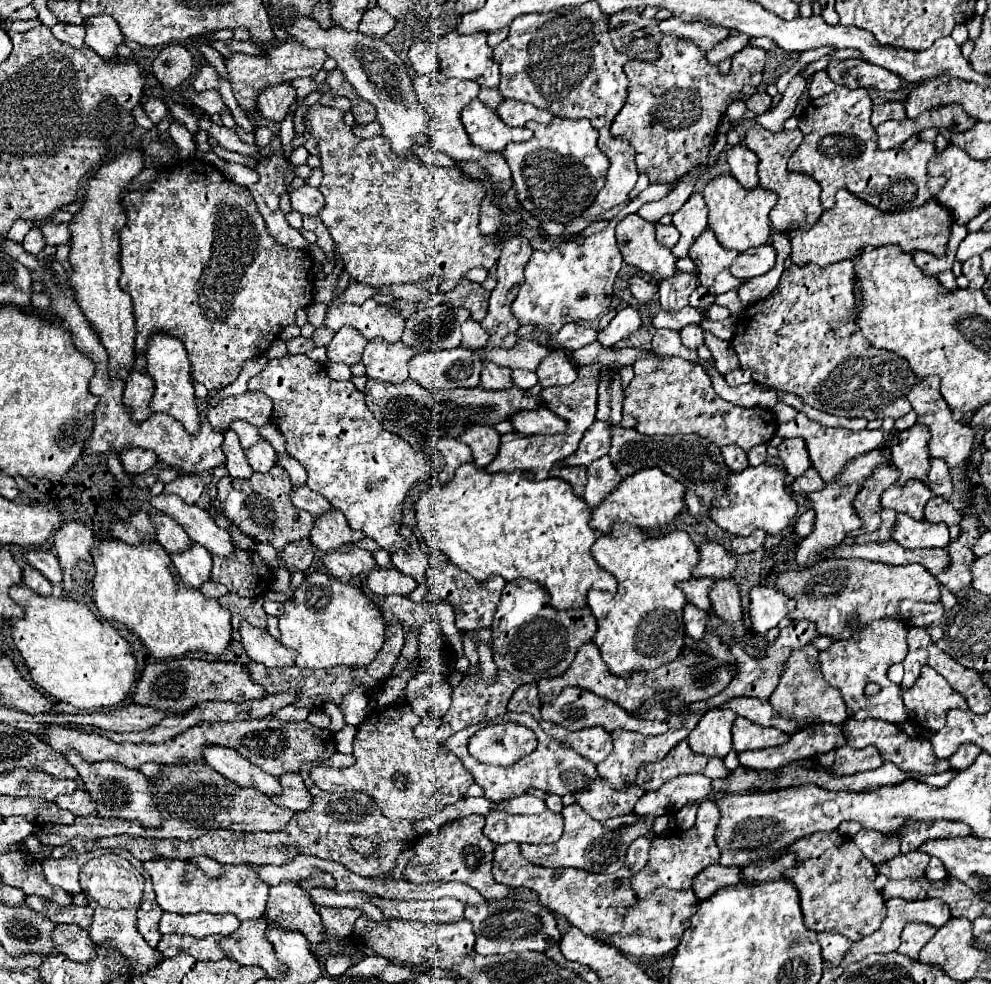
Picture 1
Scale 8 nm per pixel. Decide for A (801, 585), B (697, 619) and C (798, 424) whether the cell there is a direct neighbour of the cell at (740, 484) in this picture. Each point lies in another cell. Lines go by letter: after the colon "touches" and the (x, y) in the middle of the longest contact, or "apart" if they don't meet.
A: apart
B: apart
C: apart

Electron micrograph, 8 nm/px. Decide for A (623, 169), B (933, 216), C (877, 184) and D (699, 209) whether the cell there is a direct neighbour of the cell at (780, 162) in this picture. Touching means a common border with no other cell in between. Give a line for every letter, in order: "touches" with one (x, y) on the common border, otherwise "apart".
A: apart
B: touches (808, 228)
C: touches (802, 172)
D: apart

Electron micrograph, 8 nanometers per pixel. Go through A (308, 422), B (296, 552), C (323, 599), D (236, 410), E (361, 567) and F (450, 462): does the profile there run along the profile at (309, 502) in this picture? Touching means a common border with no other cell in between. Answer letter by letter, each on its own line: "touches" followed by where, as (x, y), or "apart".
A: touches (320, 494)
B: apart
C: apart
D: apart
E: apart
F: apart

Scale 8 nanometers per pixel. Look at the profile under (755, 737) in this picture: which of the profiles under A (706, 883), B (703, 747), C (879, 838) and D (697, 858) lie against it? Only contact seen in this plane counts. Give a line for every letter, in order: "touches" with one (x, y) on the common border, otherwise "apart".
A: apart
B: touches (731, 733)
C: apart
D: apart

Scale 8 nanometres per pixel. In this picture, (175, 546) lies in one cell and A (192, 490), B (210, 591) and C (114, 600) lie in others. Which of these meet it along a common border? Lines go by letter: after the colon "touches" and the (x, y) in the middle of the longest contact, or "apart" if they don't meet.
A: apart
B: apart
C: touches (163, 547)

